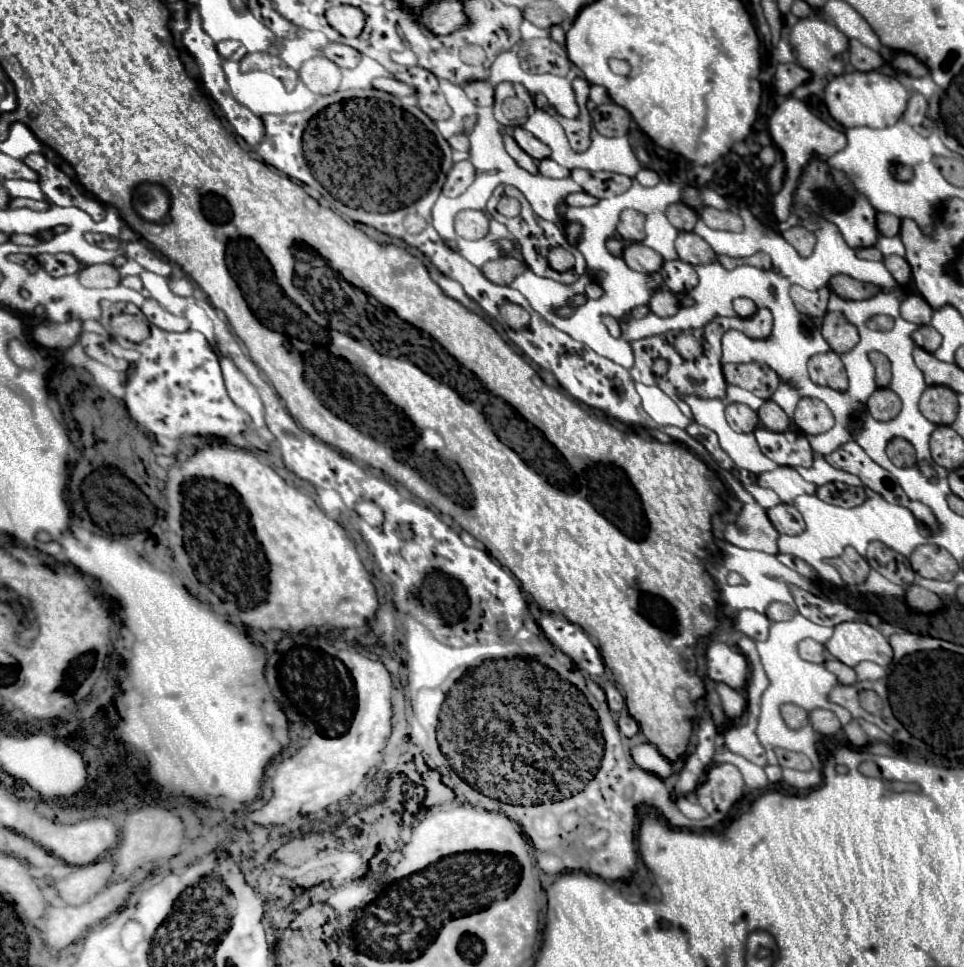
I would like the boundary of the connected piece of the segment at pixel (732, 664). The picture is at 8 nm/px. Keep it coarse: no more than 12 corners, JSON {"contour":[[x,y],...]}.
{"contour":[[712,640],[706,676],[734,690],[744,688],[748,660]]}

